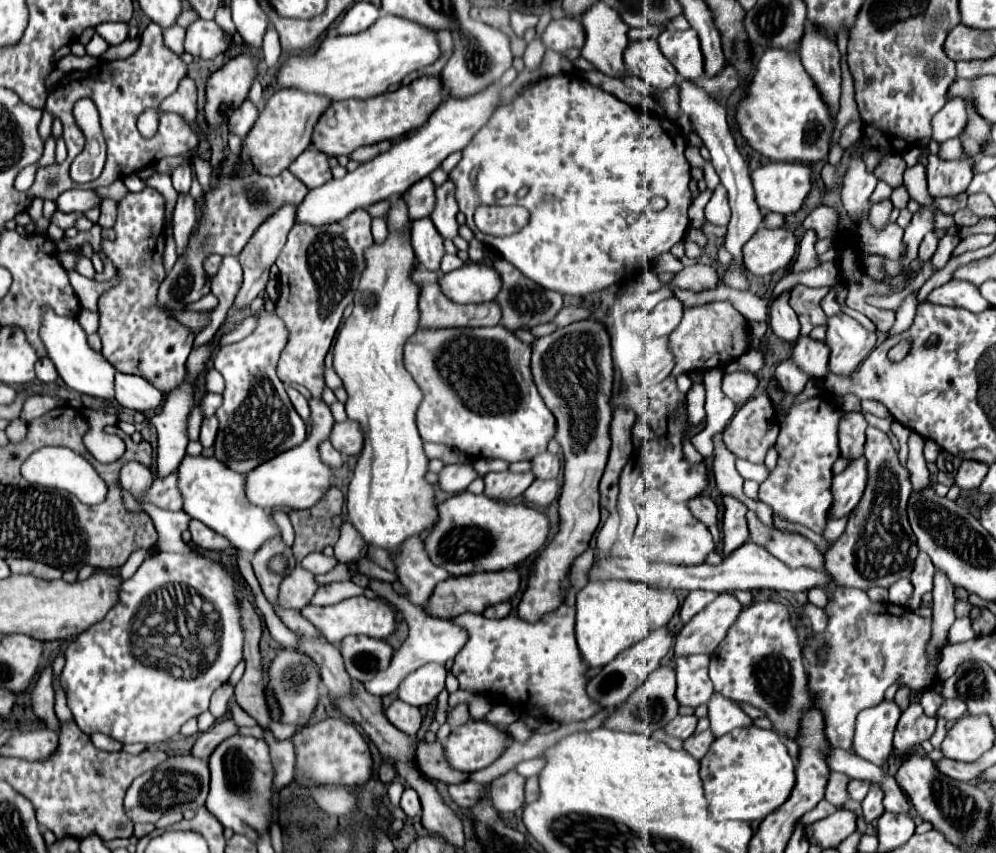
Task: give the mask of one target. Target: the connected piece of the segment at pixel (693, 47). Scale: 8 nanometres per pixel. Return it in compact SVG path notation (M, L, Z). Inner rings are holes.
M690 28L686 32L664 30L658 38L662 54L674 64L676 72L684 80L698 80L704 70L704 58L700 50L698 34Z

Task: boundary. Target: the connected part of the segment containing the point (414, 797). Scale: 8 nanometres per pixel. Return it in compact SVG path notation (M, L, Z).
M406 788L402 798L400 798L400 806L402 810L406 812L406 816L416 816L420 814L420 800L418 800L418 794L412 790L412 788Z

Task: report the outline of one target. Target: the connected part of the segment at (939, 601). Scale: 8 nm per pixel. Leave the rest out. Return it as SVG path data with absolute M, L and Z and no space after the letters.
M936 572L936 576L934 576L932 598L934 598L934 608L932 608L934 640L930 640L930 652L934 652L934 648L942 648L946 644L948 630L956 620L956 614L954 614L956 598L952 592L952 584L950 584L950 580L946 580L946 576L942 572Z

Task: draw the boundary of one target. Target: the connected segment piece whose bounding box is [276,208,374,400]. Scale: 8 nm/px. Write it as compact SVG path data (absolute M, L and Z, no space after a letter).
M366 210L352 212L344 222L332 226L306 226L294 224L288 242L282 248L276 266L280 268L280 300L276 314L284 320L290 340L278 362L278 378L284 384L306 386L316 400L322 400L324 384L324 358L330 350L344 308L352 302L364 270L364 250L372 246L370 232L372 218Z

